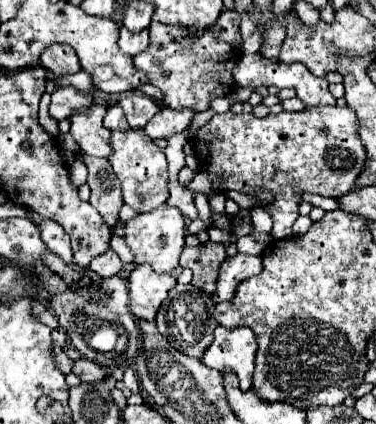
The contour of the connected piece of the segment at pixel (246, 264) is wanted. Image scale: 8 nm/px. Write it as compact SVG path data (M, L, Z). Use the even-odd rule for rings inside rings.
M235 254L231 258L225 258L225 262L219 268L217 276L217 288L211 294L213 304L227 302L235 296L237 284L259 274L263 270L261 256L251 256L251 254Z

